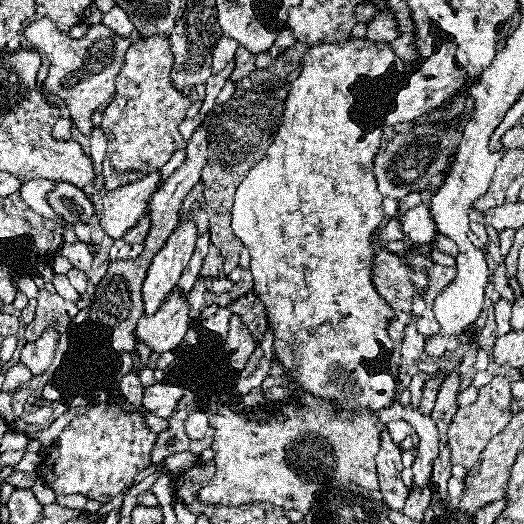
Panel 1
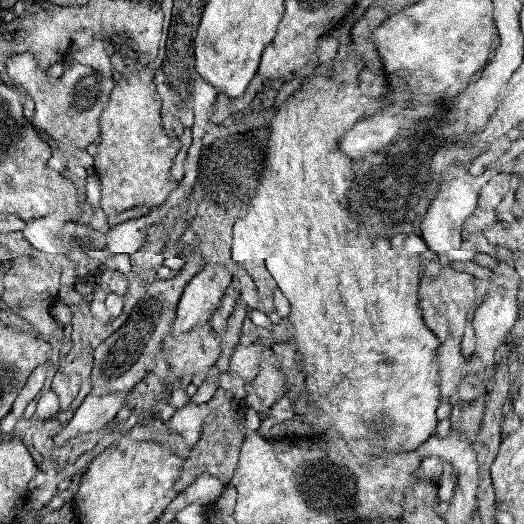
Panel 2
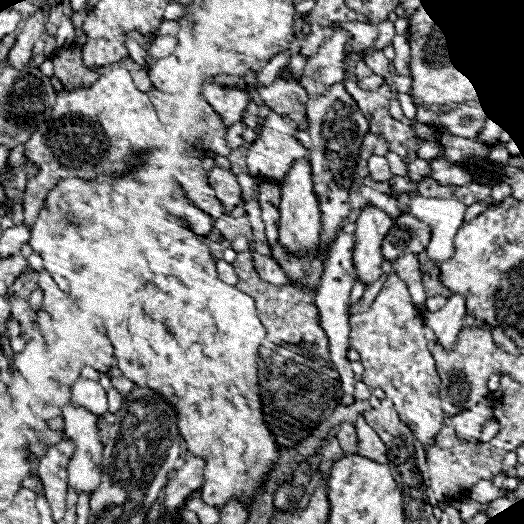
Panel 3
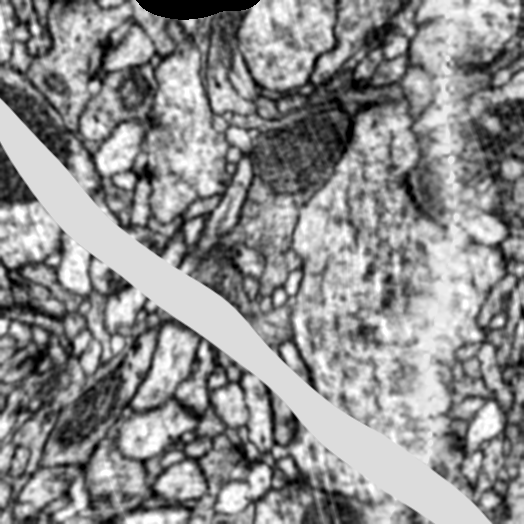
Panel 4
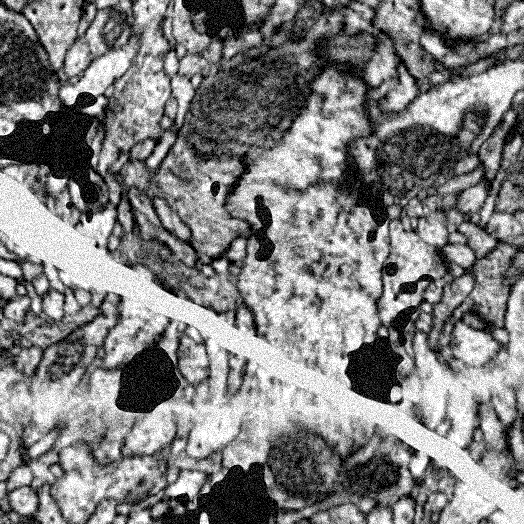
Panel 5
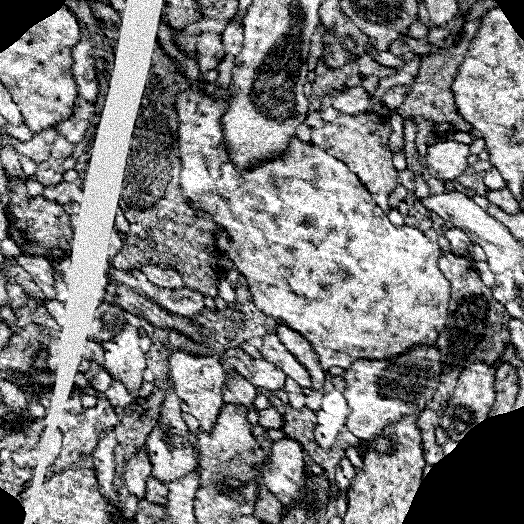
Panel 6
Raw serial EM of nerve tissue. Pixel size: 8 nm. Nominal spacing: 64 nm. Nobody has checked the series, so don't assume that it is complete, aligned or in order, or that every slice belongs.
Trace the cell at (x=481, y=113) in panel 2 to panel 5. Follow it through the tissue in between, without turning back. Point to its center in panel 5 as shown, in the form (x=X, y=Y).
(x=521, y=15)

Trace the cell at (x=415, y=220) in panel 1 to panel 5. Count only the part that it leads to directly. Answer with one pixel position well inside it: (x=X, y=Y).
(x=433, y=232)

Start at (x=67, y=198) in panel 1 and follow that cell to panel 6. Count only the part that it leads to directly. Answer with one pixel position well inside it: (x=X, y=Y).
(x=103, y=322)

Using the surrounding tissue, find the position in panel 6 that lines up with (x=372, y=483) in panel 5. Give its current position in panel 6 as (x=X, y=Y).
(x=477, y=323)

